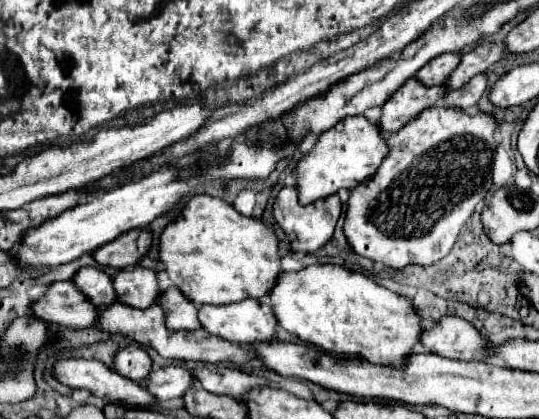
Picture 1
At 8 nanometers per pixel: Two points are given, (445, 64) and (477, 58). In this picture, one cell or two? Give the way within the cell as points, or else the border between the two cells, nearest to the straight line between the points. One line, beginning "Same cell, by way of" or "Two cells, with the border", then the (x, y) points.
Two cells, with the border (443, 86), (444, 81), (448, 80), (448, 77), (451, 76), (452, 71), (454, 71), (454, 69), (456, 69), (456, 67), (460, 64), (461, 54)

